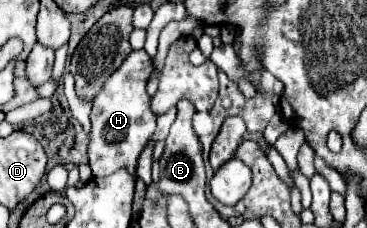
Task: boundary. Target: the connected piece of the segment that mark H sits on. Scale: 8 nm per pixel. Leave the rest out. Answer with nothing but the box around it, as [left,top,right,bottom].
[88,49,156,179]

